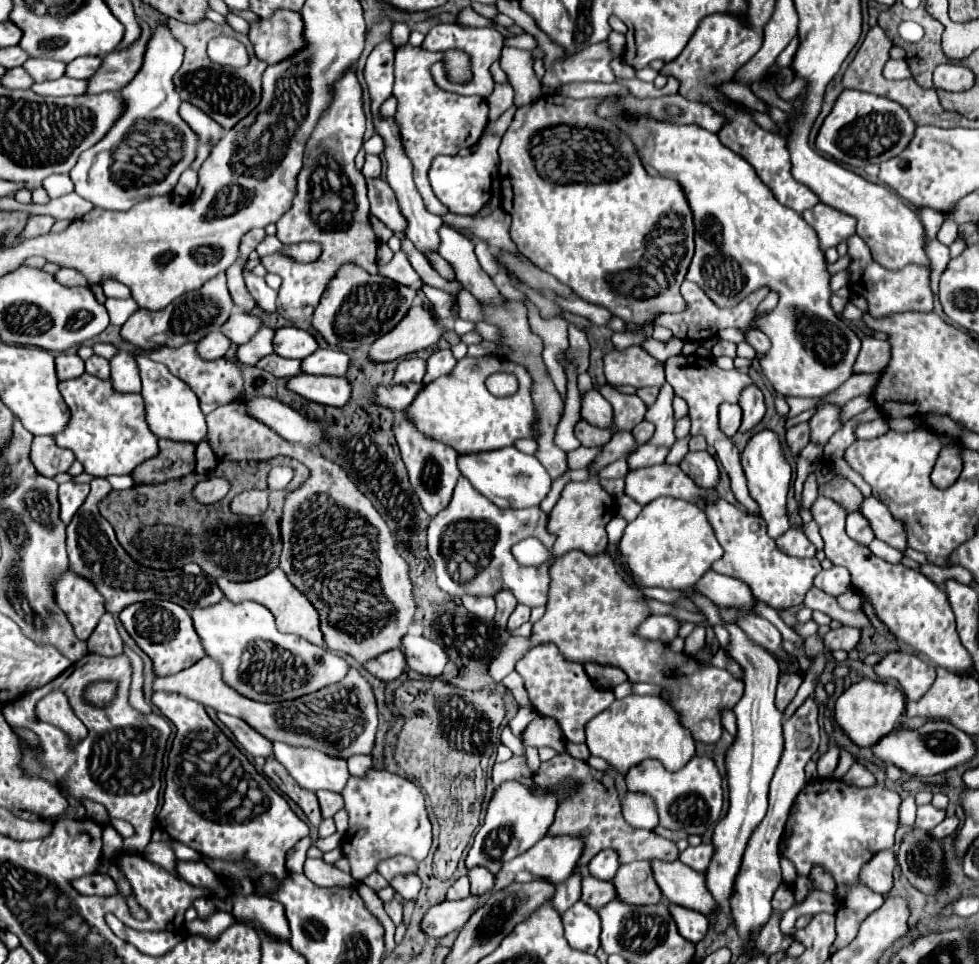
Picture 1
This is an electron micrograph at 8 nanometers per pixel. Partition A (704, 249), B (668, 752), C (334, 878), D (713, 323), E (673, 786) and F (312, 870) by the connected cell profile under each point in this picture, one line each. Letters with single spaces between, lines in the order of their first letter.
A
B
C F
D
E

